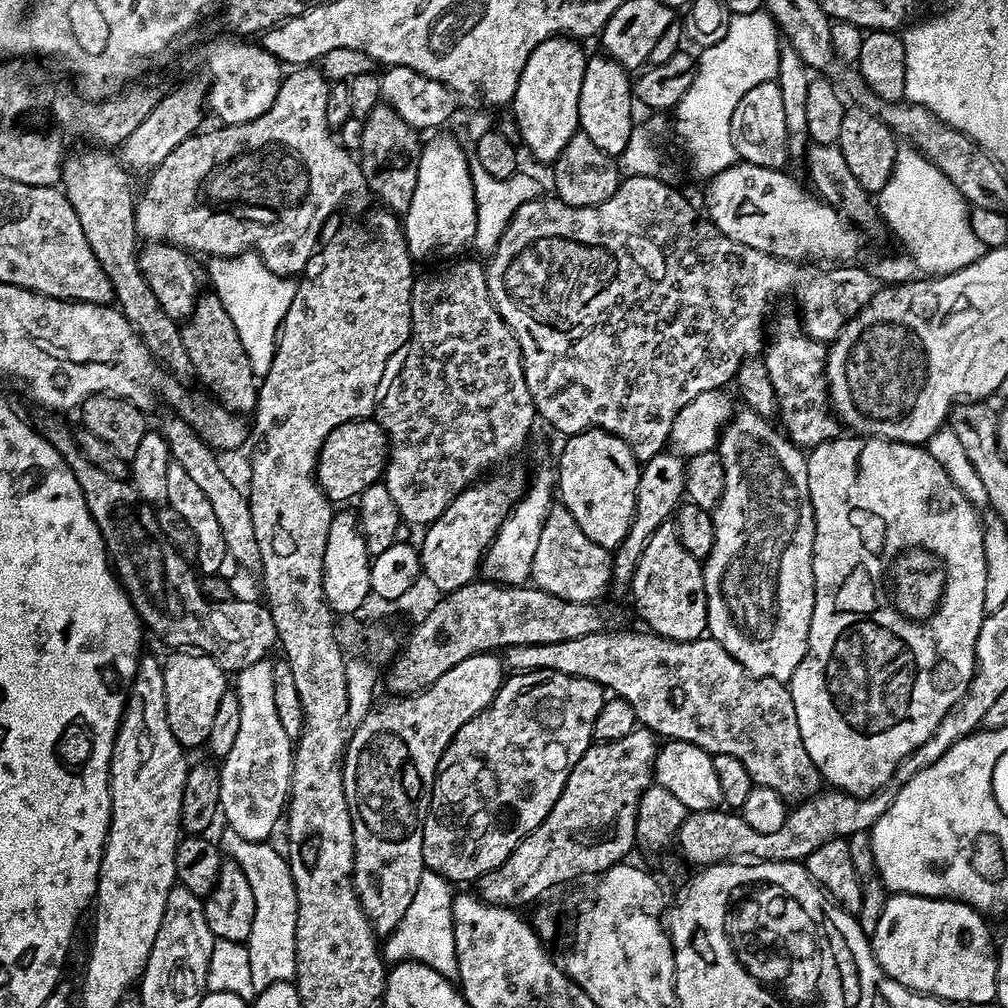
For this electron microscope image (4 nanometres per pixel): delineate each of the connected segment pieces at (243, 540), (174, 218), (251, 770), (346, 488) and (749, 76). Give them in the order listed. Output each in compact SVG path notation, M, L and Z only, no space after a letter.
M168 416L158 430L166 438L168 449L172 455L174 463L182 466L186 474L201 488L202 494L206 494L210 506L214 509L214 515L218 518L218 527L222 529L222 538L226 538L228 555L234 558L234 562L241 569L255 569L260 562L258 554L258 538L254 538L254 518L250 518L250 506L248 497L240 488L224 473L224 468L220 465L217 453L207 442L200 437L199 432L191 423L188 424L180 416Z
M300 66L283 77L280 81L280 89L266 114L254 118L250 122L241 124L225 124L215 126L209 132L205 130L197 131L196 135L186 138L182 146L174 146L166 158L157 168L153 168L147 177L148 185L144 188L144 193L139 193L136 201L136 234L148 242L163 242L174 244L178 248L187 250L189 253L205 252L205 257L216 256L236 256L242 252L254 251L261 256L262 262L266 264L278 276L295 277L303 273L306 262L316 251L322 240L322 233L325 231L324 223L332 216L332 211L343 202L347 196L355 194L359 188L365 187L364 175L360 172L357 157L351 152L347 152L342 147L339 139L334 135L333 129L329 128L326 122L326 98L330 81L324 76L316 66Z
M265 658L254 662L254 666L246 666L241 672L235 673L234 690L238 694L238 703L240 705L241 723L238 726L238 735L234 742L234 750L230 750L230 754L226 754L222 758L222 763L219 765L220 770L220 812L222 813L222 820L228 823L227 827L234 833L247 840L255 840L257 842L264 842L269 839L268 835L276 828L276 823L281 823L282 817L286 812L286 805L290 795L292 786L292 757L294 755L294 741L288 737L286 730L282 730L282 722L278 722L278 710L274 707L274 670L272 669L273 661Z
M375 419L351 420L338 430L330 430L326 442L320 447L320 462L316 466L316 479L329 500L355 501L371 484L383 477L388 462L388 436Z
M761 10L733 16L726 35L699 53L695 76L677 102L674 115L676 136L684 143L693 170L703 178L714 177L738 162L734 138L730 138L730 118L734 118L734 110L738 102L742 102L746 90L754 90L754 86L762 82L775 80L781 47L782 36L776 21L767 10Z

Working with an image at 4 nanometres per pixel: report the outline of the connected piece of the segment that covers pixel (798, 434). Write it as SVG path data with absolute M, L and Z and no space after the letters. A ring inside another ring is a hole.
M799 315L780 316L776 320L776 325L771 325L770 339L766 344L766 351L762 359L769 370L770 383L776 395L776 411L779 423L783 431L793 444L804 450L817 448L822 442L835 440L841 435L842 425L835 412L832 411L831 403L828 399L828 376L825 374L828 365L828 348L819 340L813 340L802 327L802 320Z

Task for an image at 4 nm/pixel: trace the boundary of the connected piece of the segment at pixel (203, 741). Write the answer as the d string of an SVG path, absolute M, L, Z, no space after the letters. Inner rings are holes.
M180 650L169 660L163 661L164 681L166 682L166 718L174 738L185 750L207 745L210 738L210 725L214 714L218 714L218 702L226 691L226 673L208 656L195 650Z

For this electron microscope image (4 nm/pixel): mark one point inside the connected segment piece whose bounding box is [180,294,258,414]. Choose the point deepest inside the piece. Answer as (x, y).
(218, 358)

